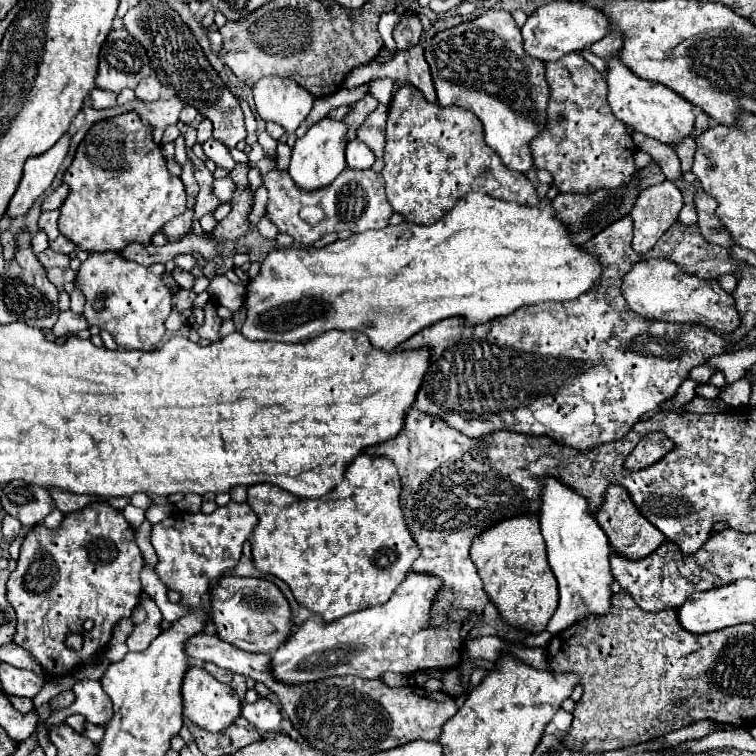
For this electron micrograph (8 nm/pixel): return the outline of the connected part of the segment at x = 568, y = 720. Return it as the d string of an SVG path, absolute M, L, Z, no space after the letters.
M558 709L558 713L556 713L556 729L558 729L558 733L568 733L568 729L570 729L570 725L572 725L572 713L566 713L564 709Z

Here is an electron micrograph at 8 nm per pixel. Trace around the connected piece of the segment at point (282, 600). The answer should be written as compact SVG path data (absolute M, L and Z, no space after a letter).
M224 577L212 593L212 621L218 637L248 653L272 653L290 637L290 605L284 593L268 579Z

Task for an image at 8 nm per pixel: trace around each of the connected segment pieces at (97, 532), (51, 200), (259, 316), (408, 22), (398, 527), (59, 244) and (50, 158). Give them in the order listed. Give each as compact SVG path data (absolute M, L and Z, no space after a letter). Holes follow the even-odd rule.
M96 501L86 509L68 513L56 529L32 527L22 543L18 567L8 579L8 601L18 617L14 643L30 651L42 667L44 679L70 675L86 659L108 649L116 623L130 617L140 603L142 563L134 529L106 501ZM86 619L94 619L94 627L84 633L82 651L68 649L64 645L66 635L82 631Z
M62 183L58 189L54 189L54 191L44 199L44 203L42 203L42 211L60 209L60 207L62 207L62 203L64 203L64 199L68 197L68 193L70 193L70 187Z
M472 191L462 201L456 201L454 209L446 213L442 219L438 219L432 225L416 225L416 223L400 223L400 225L386 225L384 229L378 231L366 231L366 233L356 233L348 239L338 239L322 249L316 247L284 247L284 249L274 249L268 253L268 257L260 265L260 273L250 279L246 285L246 323L242 327L242 335L246 339L254 341L284 341L284 343L300 343L306 339L314 339L330 329L358 329L370 337L370 343L378 349L384 351L394 351L400 343L404 343L408 337L414 333L422 331L424 327L446 319L446 317L462 317L466 325L480 325L496 317L504 317L512 313L518 307L524 305L534 305L542 301L570 301L586 293L590 287L596 285L596 281L602 277L602 265L596 255L588 253L584 247L578 247L570 239L570 227L564 225L560 219L556 219L552 201L544 197L540 205L536 207L524 207L518 203L508 203L508 201L498 201L490 195L482 195L480 191Z
M406 11L400 21L394 27L394 39L396 39L396 49L408 49L420 43L420 33L422 33L422 23L420 17Z
M364 453L348 465L344 481L324 499L300 499L270 483L248 487L248 505L258 515L258 525L252 533L252 557L256 569L286 581L298 603L322 615L326 623L386 603L420 553L416 541L410 537L400 507L400 491L402 485L396 465L388 457Z
M58 235L54 241L50 241L50 249L62 251L62 253L72 253L76 249L76 245L70 239L66 239L64 235Z
M64 133L50 151L46 151L38 157L26 159L24 177L22 177L18 191L12 197L10 207L6 211L12 219L18 217L20 213L26 213L32 207L32 203L52 185L52 181L58 173L58 167L62 165L64 157L68 155L70 139L72 139L72 135Z

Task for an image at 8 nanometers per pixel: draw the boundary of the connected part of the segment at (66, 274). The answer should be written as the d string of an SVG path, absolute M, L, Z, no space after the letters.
M52 267L48 269L48 279L56 285L56 287L62 287L64 283L68 281L74 281L74 271L72 269L58 269L58 267Z

